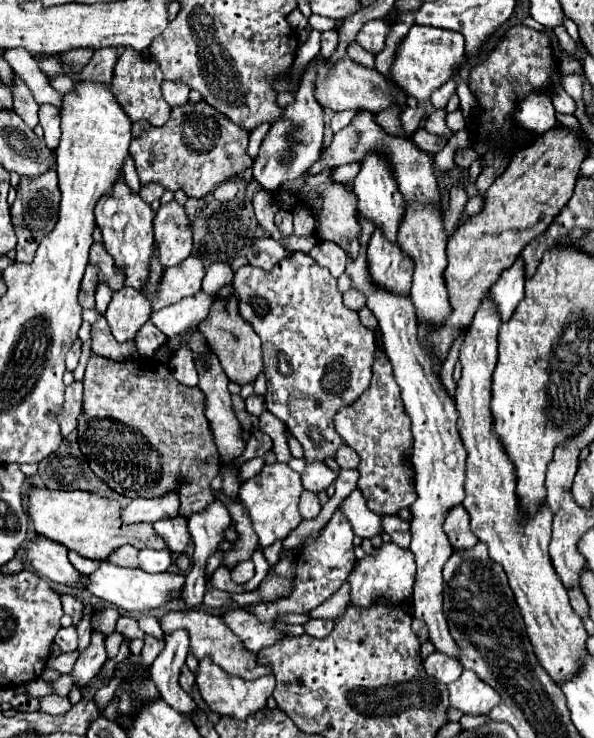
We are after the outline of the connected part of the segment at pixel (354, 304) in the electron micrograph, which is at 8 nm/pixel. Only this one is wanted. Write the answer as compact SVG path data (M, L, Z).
M350 288L343 294L344 304L357 312L366 305L365 301L364 295L357 289Z

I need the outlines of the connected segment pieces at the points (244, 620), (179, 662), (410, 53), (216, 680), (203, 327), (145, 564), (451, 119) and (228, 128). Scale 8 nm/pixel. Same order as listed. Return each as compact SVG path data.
M244 608L224 610L222 620L250 652L272 646L276 640L280 640L280 636L284 636L274 630L274 624L260 624L260 620L256 620L256 616L250 616L250 612L246 612Z
M176 632L166 636L166 648L150 666L150 678L156 684L160 696L178 712L192 714L194 702L180 688L180 670L188 656L188 634Z
M414 24L396 48L390 66L390 78L396 80L396 84L400 84L400 88L404 88L408 96L414 96L416 100L428 100L430 94L436 88L440 88L440 84L450 80L452 72L460 68L462 60L464 60L464 36L460 32Z
M202 660L200 668L198 668L198 674L196 674L196 686L198 686L202 698L208 702L210 710L214 710L214 712L218 712L222 716L234 716L238 720L246 720L248 716L252 716L252 714L266 708L266 700L274 692L274 676L268 674L264 678L258 678L258 680L250 682L250 680L228 676L212 660Z
M232 294L228 298L214 296L214 302L210 306L208 316L200 322L200 332L204 334L204 338L212 346L214 354L220 358L220 364L230 380L234 380L238 384L248 384L248 382L256 380L258 372L262 372L260 338L254 332L254 328L244 318L240 318L236 294Z
M166 548L164 550L140 550L138 564L144 572L164 572L172 564L172 552Z
M460 107L447 116L446 124L454 133L466 128L465 120Z
M198 102L194 106L172 108L172 116L164 126L152 126L150 122L144 122L144 120L134 122L130 156L136 162L136 170L138 170L142 186L150 182L158 182L170 192L184 190L188 198L204 198L216 186L226 182L230 176L236 176L238 172L252 166L252 160L246 154L246 146L248 146L248 132L242 132L240 126L232 124L224 114L220 114L206 102Z

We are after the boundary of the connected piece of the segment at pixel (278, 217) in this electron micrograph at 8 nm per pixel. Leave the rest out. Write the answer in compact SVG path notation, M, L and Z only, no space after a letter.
M279 210L275 214L274 222L283 236L290 236L293 234L293 224L289 219L289 216L292 215L291 212Z

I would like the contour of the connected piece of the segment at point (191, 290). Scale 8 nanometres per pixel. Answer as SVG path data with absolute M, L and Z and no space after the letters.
M196 256L184 260L184 264L166 268L162 280L158 282L154 292L146 292L148 300L152 302L152 312L158 312L170 304L180 302L186 296L194 296L202 288L204 266Z

